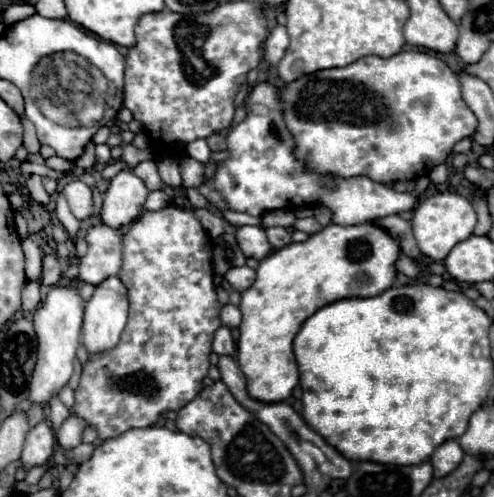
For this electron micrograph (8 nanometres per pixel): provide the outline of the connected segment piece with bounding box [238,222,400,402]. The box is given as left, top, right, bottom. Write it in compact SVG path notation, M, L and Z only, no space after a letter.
M364 222L358 226L330 224L322 232L310 236L306 242L292 242L260 262L256 270L256 282L242 292L240 302L242 324L238 338L238 364L246 376L246 390L252 400L282 402L292 394L292 388L298 384L298 368L292 352L292 340L298 334L302 322L322 306L332 304L336 300L352 296L368 298L388 290L396 276L394 262L398 260L398 248L398 240L392 240L382 228L378 228L372 222Z

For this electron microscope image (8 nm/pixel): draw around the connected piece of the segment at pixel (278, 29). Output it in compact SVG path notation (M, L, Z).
M276 24L274 30L270 32L270 36L264 42L264 54L266 54L268 64L276 66L282 60L284 52L288 50L288 44L290 44L290 38L288 38L286 28L280 26L280 24Z

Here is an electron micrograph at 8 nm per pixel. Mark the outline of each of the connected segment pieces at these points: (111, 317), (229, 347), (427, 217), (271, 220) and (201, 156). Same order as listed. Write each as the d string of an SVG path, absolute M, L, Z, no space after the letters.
M118 276L106 278L104 282L100 282L92 294L92 298L86 302L84 308L84 326L82 326L82 344L86 346L88 354L102 354L112 350L112 346L116 346L116 342L120 340L120 334L126 326L128 320L128 294L124 284L120 282Z
M220 326L214 334L214 344L212 344L212 350L218 354L218 356L234 356L236 354L236 346L234 346L234 340L230 336L230 330L226 326Z
M438 192L434 196L428 196L418 204L412 216L412 230L420 252L436 262L442 262L448 256L448 250L456 246L456 242L470 238L474 226L476 226L476 212L472 210L472 204L464 196L454 192Z
M272 210L272 212L264 214L264 228L270 228L270 226L292 228L294 222L296 222L296 216L288 210Z
M194 140L194 142L188 142L186 152L188 152L190 158L194 158L194 160L198 160L198 162L208 162L208 158L210 158L210 150L208 150L206 140Z

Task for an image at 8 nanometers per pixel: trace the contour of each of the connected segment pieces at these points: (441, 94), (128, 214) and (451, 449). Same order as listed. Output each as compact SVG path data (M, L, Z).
M398 52L396 56L390 58L380 58L380 56L364 56L356 62L352 62L350 66L344 68L328 68L328 70L318 70L306 76L296 78L296 82L288 82L282 92L280 98L284 102L284 122L288 126L288 132L292 134L294 142L296 142L296 158L300 162L306 164L306 168L314 174L320 176L336 176L336 178L352 178L352 176L368 176L376 182L382 184L394 184L398 180L416 180L420 176L430 174L430 170L442 162L446 162L448 154L452 152L452 146L456 142L460 142L462 138L470 138L478 126L478 120L474 116L474 112L466 106L466 102L462 100L462 92L460 92L460 82L458 76L436 56L436 54L428 54L428 52Z
M120 170L104 192L102 222L112 228L122 228L134 222L146 202L148 188L132 170Z
M446 440L444 444L440 444L430 456L430 462L434 466L434 478L442 478L454 472L462 462L462 458L464 458L464 452L456 440Z

